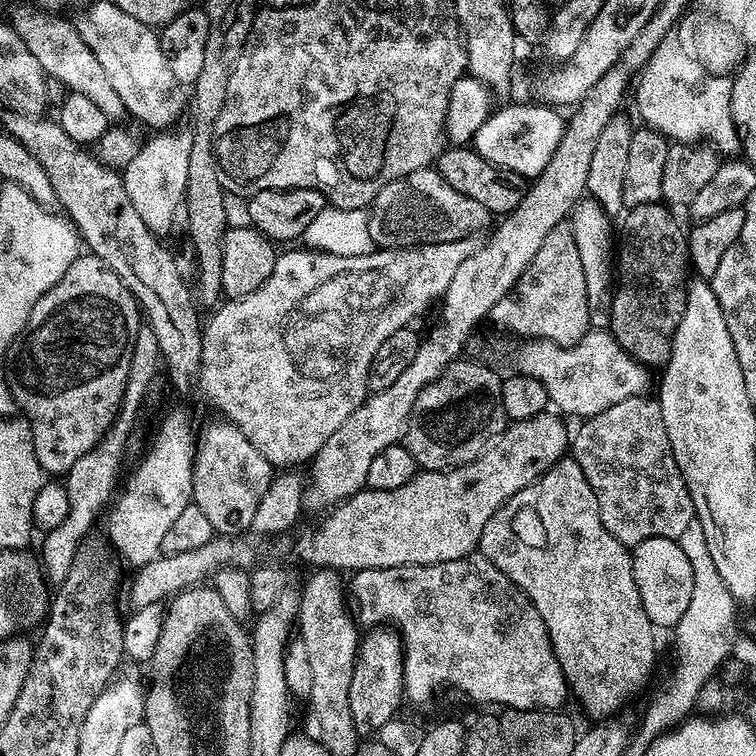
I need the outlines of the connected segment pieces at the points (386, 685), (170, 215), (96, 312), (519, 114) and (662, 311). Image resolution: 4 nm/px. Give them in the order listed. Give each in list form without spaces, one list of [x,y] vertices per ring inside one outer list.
[[[372,630],[367,633],[368,637],[363,637],[363,640],[359,643],[358,651],[356,654],[356,665],[354,666],[354,670],[352,671],[352,677],[350,678],[350,718],[353,719],[354,722],[354,730],[356,731],[357,737],[360,738],[368,738],[371,734],[379,733],[380,728],[386,726],[388,722],[391,720],[397,719],[398,713],[396,712],[400,708],[400,700],[405,699],[404,695],[404,647],[400,643],[399,639],[391,631],[388,630]]]
[[[180,127],[162,130],[152,135],[154,137],[141,145],[136,157],[120,174],[131,206],[157,238],[164,238],[171,230],[176,214],[180,212],[189,177],[193,134],[189,127]]]
[[[91,254],[77,256],[70,270],[34,302],[24,329],[8,347],[8,358],[2,372],[8,378],[8,389],[20,411],[32,427],[34,454],[46,474],[66,474],[78,458],[90,450],[106,434],[120,409],[126,378],[130,374],[130,356],[134,354],[134,338],[142,322],[142,313],[128,287],[114,270]]]
[[[535,103],[497,107],[492,115],[486,118],[486,122],[482,122],[482,130],[478,130],[474,141],[477,155],[486,162],[523,176],[529,182],[542,174],[542,170],[546,170],[546,162],[554,158],[554,150],[558,150],[558,142],[562,142],[566,127],[565,117],[560,117],[555,107]]]
[[[660,202],[629,209],[618,226],[616,281],[609,332],[624,352],[647,368],[662,368],[672,353],[672,336],[685,313],[688,266],[684,236]]]

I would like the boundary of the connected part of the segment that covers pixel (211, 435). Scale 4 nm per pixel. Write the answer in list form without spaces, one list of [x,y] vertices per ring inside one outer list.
[[[215,418],[196,438],[196,461],[192,467],[192,503],[206,514],[213,533],[237,538],[252,527],[258,502],[274,479],[274,465],[228,420]]]

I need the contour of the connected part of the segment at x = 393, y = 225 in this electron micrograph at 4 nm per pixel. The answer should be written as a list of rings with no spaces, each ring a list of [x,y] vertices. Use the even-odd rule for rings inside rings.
[[[435,167],[419,168],[414,174],[406,174],[394,182],[390,182],[372,199],[368,214],[368,238],[377,249],[381,248],[417,248],[427,244],[442,242],[458,242],[475,237],[475,232],[484,228],[484,223],[490,220],[490,213],[474,198],[466,198],[466,194],[458,194],[446,178],[442,178]]]

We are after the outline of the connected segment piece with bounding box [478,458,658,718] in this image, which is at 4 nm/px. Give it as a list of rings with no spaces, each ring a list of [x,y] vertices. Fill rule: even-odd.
[[[571,458],[559,460],[549,472],[544,473],[535,484],[529,484],[527,488],[506,501],[496,513],[486,522],[482,530],[482,538],[478,549],[479,555],[491,562],[514,586],[518,586],[530,598],[534,610],[542,614],[542,622],[548,631],[548,637],[552,643],[552,652],[556,655],[558,666],[564,675],[564,683],[568,685],[574,700],[581,704],[592,718],[612,718],[616,711],[623,706],[627,700],[632,700],[636,696],[639,688],[644,688],[648,684],[648,679],[652,676],[652,671],[656,668],[656,635],[657,629],[650,622],[646,610],[642,610],[642,598],[638,594],[638,586],[634,586],[634,570],[632,569],[632,553],[614,534],[602,526],[602,518],[598,514],[598,502],[594,498],[594,490],[590,490],[590,482],[586,482],[586,474],[582,474],[582,466]]]

